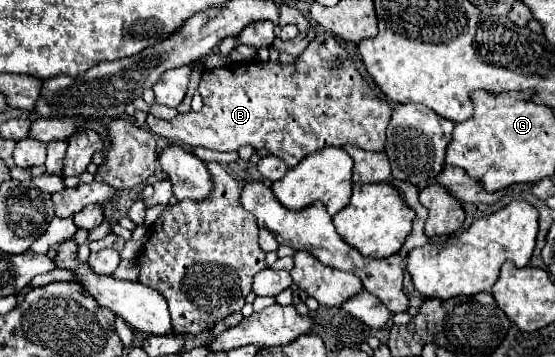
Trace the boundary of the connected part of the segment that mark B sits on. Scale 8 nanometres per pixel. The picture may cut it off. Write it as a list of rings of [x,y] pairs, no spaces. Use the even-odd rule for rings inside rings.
[[[321,30],[319,36],[305,48],[293,64],[281,62],[243,62],[229,64],[223,68],[203,72],[199,94],[203,96],[203,108],[199,112],[191,110],[187,114],[177,114],[173,120],[161,120],[147,116],[147,126],[151,132],[169,138],[179,146],[203,146],[217,152],[239,150],[245,144],[251,144],[255,150],[265,148],[273,156],[287,162],[289,168],[297,166],[307,154],[321,150],[323,146],[345,146],[353,144],[363,150],[379,152],[385,144],[385,128],[391,118],[391,104],[375,94],[371,84],[363,78],[353,52],[347,50],[335,36],[327,30]]]

